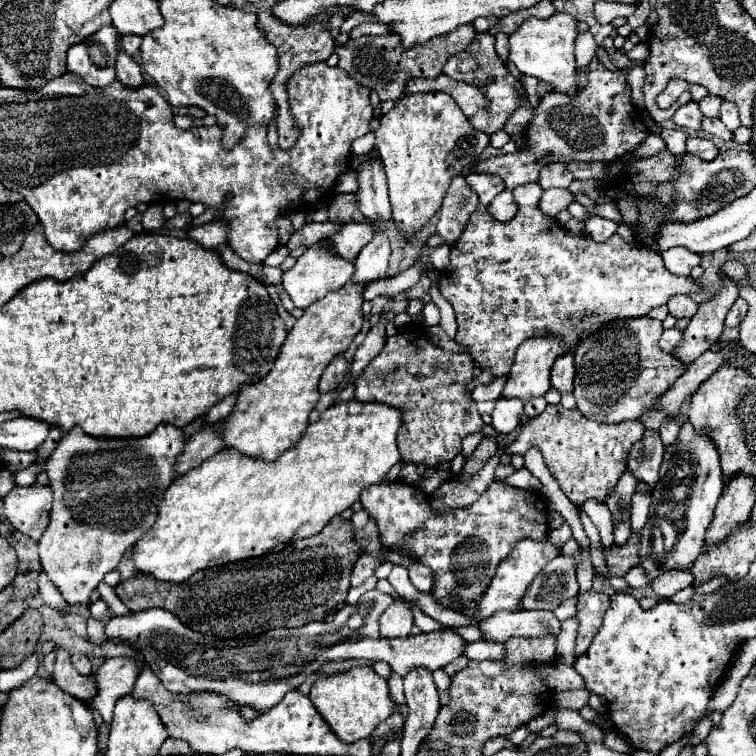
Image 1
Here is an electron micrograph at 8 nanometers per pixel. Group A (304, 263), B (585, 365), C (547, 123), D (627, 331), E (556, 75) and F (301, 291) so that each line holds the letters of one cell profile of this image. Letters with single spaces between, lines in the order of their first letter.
A F
B D
C
E

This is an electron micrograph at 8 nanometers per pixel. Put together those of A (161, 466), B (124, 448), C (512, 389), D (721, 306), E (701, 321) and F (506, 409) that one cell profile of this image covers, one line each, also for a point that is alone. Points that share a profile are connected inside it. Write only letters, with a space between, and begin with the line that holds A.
A B
C
D E
F

